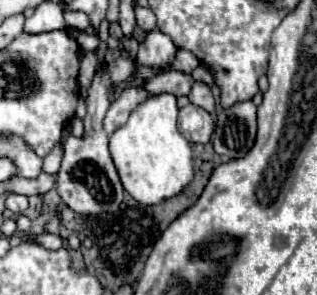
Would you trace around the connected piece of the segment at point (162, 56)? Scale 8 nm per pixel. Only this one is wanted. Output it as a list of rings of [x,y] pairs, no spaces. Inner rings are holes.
[[[151,31],[147,39],[139,45],[137,63],[141,63],[141,67],[169,71],[169,65],[173,63],[175,53],[177,53],[177,47],[165,33]]]

